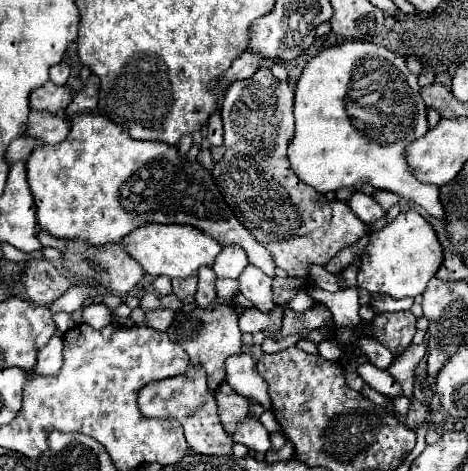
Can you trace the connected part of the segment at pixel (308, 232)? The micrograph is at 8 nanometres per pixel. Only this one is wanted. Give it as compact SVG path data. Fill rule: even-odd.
M259 68L253 78L245 78L243 82L233 82L221 104L221 118L225 128L225 156L211 170L217 188L221 190L227 206L235 210L237 220L263 244L271 254L279 268L293 278L309 278L309 264L325 266L337 252L345 246L359 240L367 226L357 220L357 216L349 210L345 202L327 200L323 194L307 186L293 172L287 158L287 144L293 138L293 88L287 80L277 80L269 68Z

